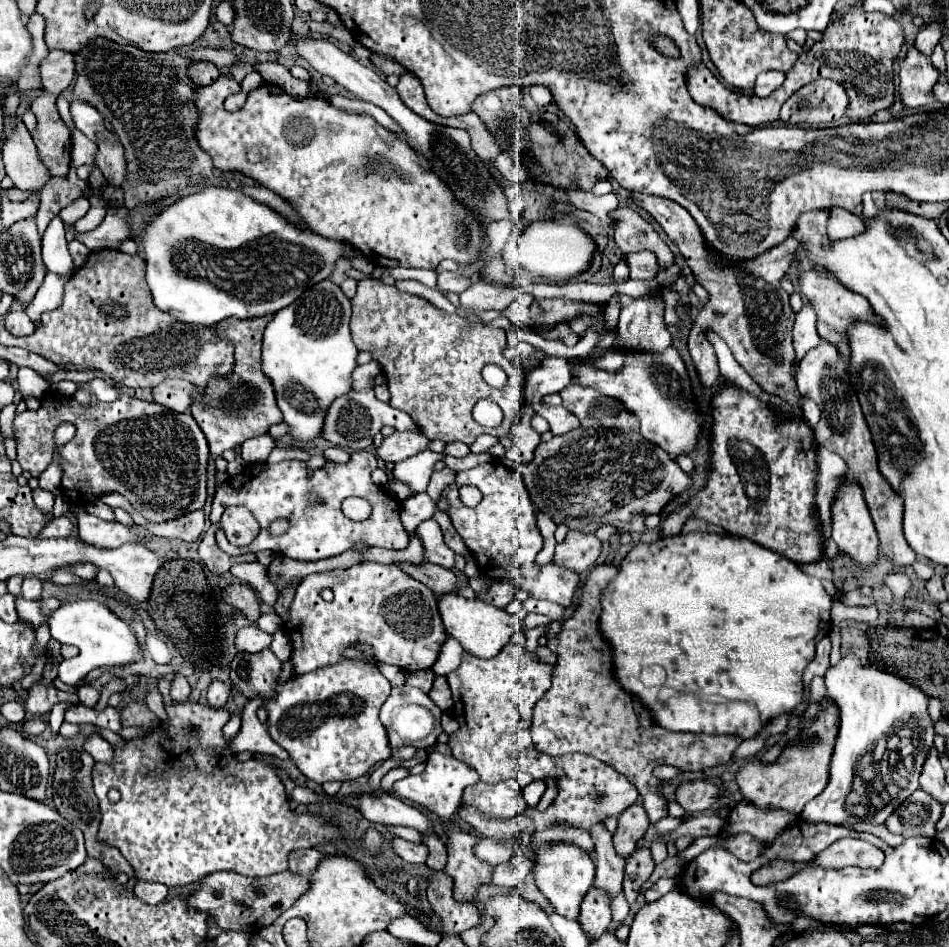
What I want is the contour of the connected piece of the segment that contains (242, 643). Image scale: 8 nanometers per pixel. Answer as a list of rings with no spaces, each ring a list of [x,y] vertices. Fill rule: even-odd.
[[[249,625],[249,627],[239,629],[237,639],[235,639],[235,647],[237,647],[237,651],[259,653],[271,645],[271,639],[273,637],[265,631],[261,631],[257,625]]]

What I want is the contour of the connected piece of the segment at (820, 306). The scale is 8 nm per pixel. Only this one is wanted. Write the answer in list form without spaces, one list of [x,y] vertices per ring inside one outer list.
[[[811,269],[811,271],[803,273],[799,277],[799,287],[817,311],[817,333],[819,333],[821,339],[827,339],[831,343],[839,343],[841,339],[847,337],[847,329],[849,329],[851,323],[873,323],[873,325],[879,325],[879,327],[885,325],[885,321],[879,315],[873,313],[867,299],[863,299],[859,293],[843,287],[839,281],[829,279],[821,271]]]

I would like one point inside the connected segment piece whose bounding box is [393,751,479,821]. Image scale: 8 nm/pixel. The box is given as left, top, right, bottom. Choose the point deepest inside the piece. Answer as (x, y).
(439, 788)

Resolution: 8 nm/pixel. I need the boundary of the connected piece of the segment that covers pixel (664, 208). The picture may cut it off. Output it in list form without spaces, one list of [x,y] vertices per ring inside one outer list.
[[[649,195],[649,213],[655,217],[655,221],[659,221],[667,237],[681,251],[687,267],[693,273],[693,279],[709,291],[709,301],[703,307],[703,311],[697,315],[695,325],[687,337],[687,347],[703,389],[713,389],[721,381],[715,351],[709,345],[709,341],[705,341],[705,337],[701,335],[701,329],[711,327],[727,341],[737,363],[763,387],[763,391],[783,399],[793,409],[801,409],[803,395],[795,385],[795,373],[793,373],[795,311],[789,305],[789,293],[779,285],[779,281],[785,277],[791,265],[793,253],[797,251],[799,241],[789,237],[779,247],[773,247],[771,251],[767,251],[767,255],[753,259],[753,263],[735,267],[735,271],[719,273],[717,267],[711,267],[711,263],[705,261],[707,251],[703,251],[703,235],[697,223],[693,221],[693,217],[683,207],[679,207],[675,201]]]

